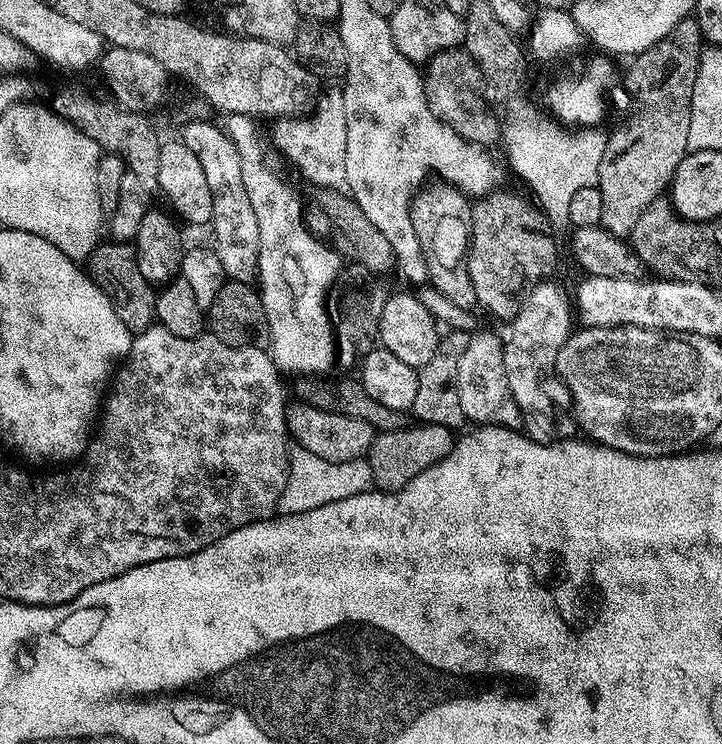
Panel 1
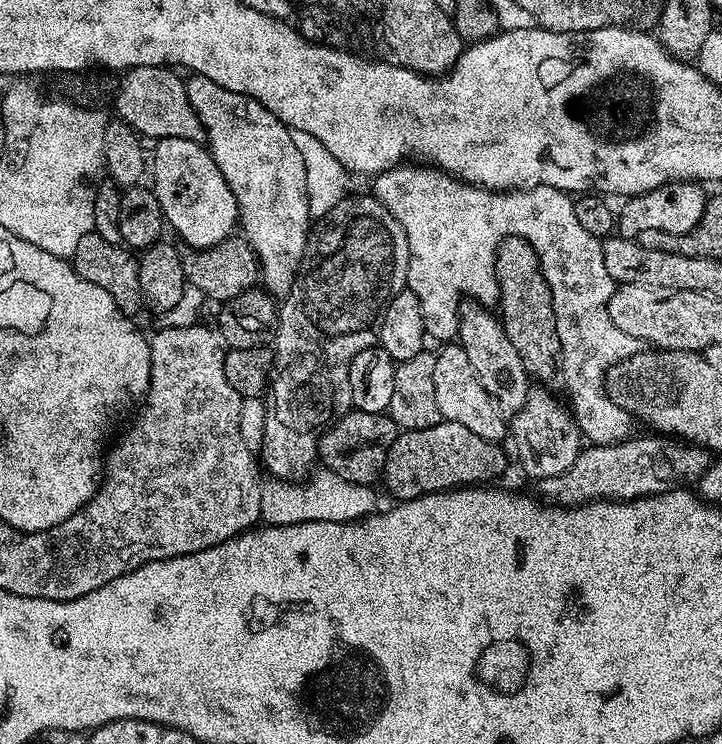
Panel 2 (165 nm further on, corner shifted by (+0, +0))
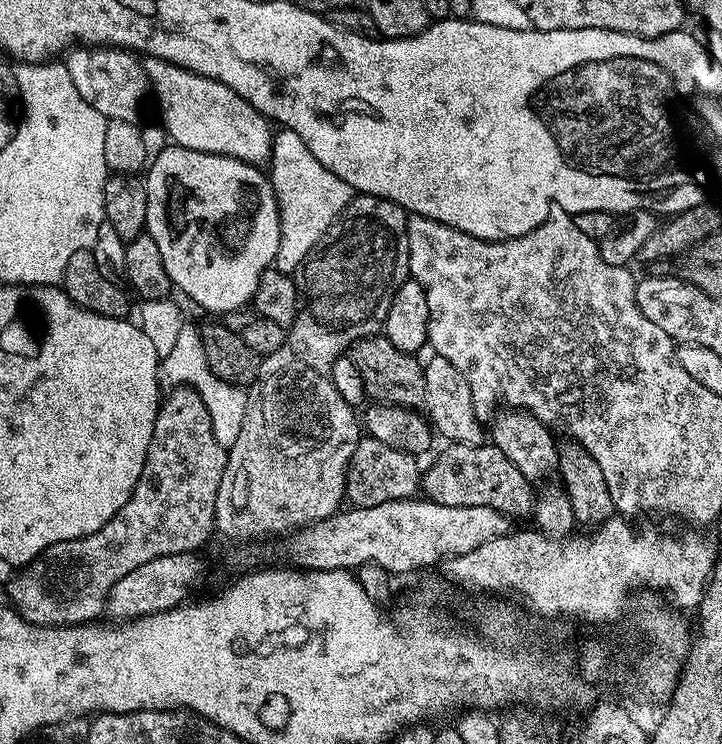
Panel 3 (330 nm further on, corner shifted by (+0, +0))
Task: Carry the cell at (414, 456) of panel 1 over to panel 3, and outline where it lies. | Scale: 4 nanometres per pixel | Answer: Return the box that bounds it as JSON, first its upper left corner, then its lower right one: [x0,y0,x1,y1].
[422,442,533,518]

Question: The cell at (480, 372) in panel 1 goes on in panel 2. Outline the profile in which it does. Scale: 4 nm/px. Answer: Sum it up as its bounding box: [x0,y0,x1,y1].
[434,342,506,442]

